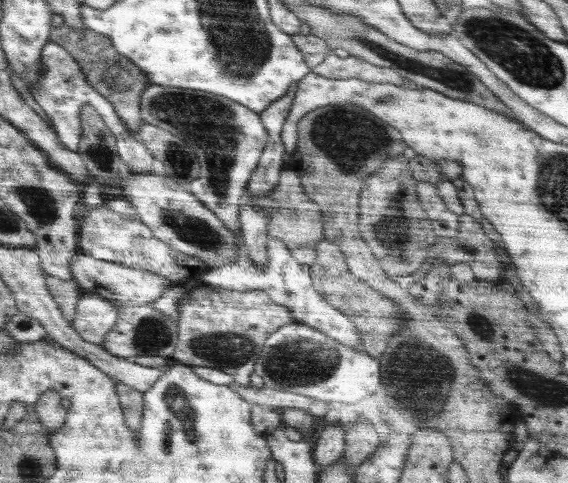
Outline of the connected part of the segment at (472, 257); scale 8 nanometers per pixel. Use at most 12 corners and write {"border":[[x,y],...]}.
{"border":[[459,215],[459,235],[429,248],[429,264],[423,280],[435,259],[469,263],[474,278],[500,276],[499,257],[480,221]]}

